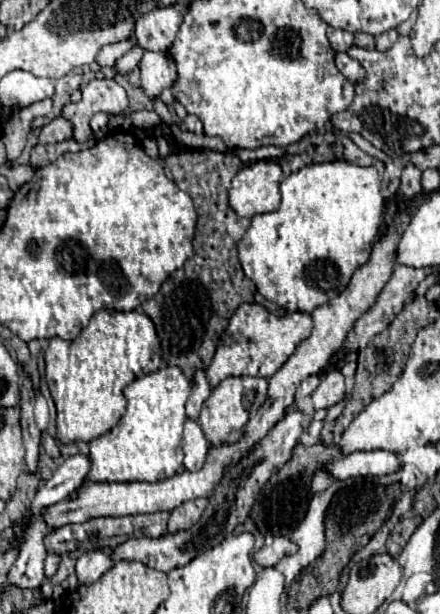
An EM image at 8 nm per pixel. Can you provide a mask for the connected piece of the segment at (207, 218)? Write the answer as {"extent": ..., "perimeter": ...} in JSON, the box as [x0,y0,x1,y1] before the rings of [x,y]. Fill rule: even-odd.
{"extent":[141,151,255,379],"perimeter":[[[179,151],[171,153],[163,167],[165,175],[185,189],[197,207],[197,227],[193,239],[193,259],[181,271],[175,271],[161,291],[147,299],[141,309],[155,323],[167,365],[177,365],[187,379],[193,379],[197,369],[211,363],[215,345],[223,335],[231,315],[241,303],[253,303],[255,285],[245,277],[239,259],[237,243],[249,227],[249,219],[239,217],[227,203],[227,189],[221,185],[221,167],[225,157],[215,151]],[[203,263],[203,271],[201,271]]]}

